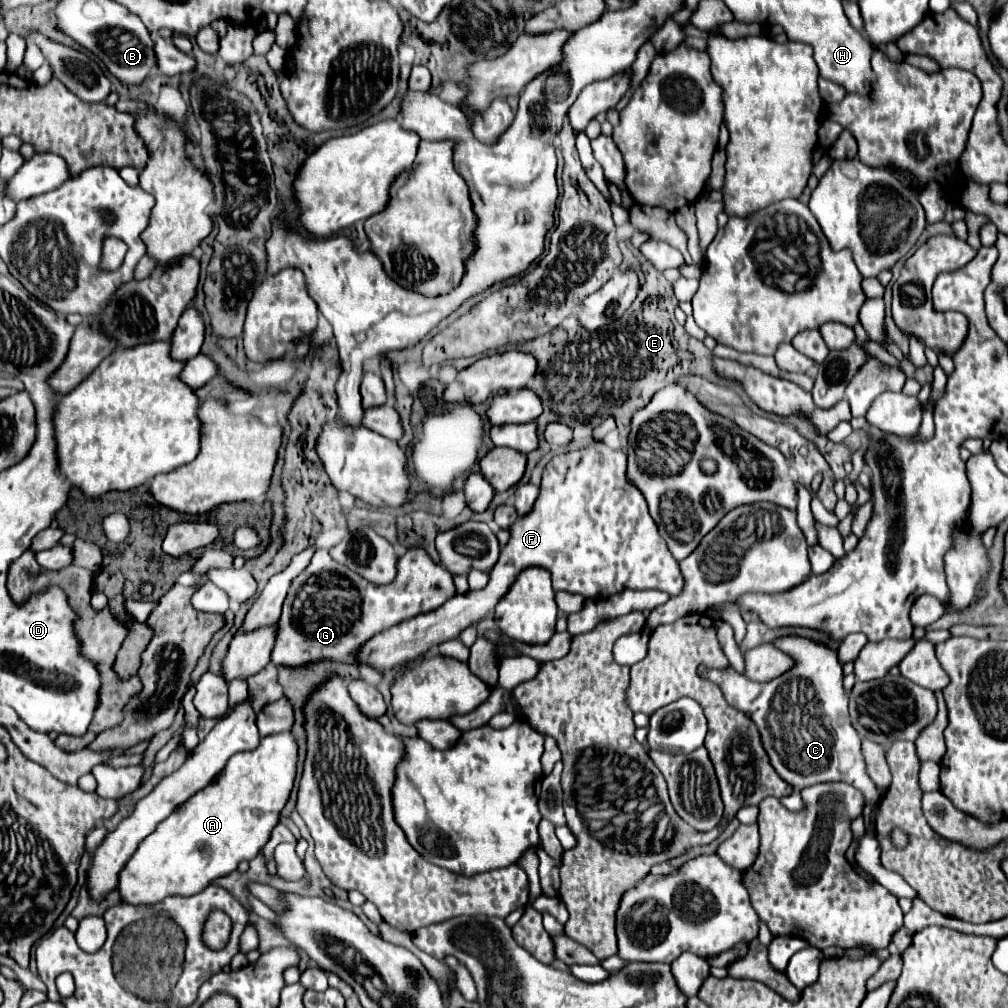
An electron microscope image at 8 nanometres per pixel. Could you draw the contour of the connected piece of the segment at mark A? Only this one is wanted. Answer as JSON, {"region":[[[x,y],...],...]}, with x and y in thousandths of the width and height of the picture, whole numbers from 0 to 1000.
{"region":[[[278,727],[258,733],[252,745],[230,749],[208,779],[190,789],[139,836],[119,864],[121,894],[153,898],[171,888],[190,890],[212,872],[230,866],[238,854],[252,852],[268,832],[268,824],[290,785],[294,745],[290,727]]]}

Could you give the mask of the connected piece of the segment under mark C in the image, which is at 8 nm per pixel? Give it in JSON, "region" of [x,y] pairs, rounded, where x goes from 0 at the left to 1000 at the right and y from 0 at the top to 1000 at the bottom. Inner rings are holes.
{"region":[[[792,630],[772,632],[766,640],[788,654],[788,660],[766,676],[744,676],[725,661],[720,664],[693,662],[692,668],[714,680],[722,699],[740,707],[748,715],[766,761],[788,783],[817,775],[837,775],[855,785],[857,803],[861,803],[861,799],[869,799],[873,795],[873,785],[865,779],[865,773],[857,763],[853,731],[843,719],[841,686],[835,680],[837,660],[831,654],[831,646],[813,636]]]}

